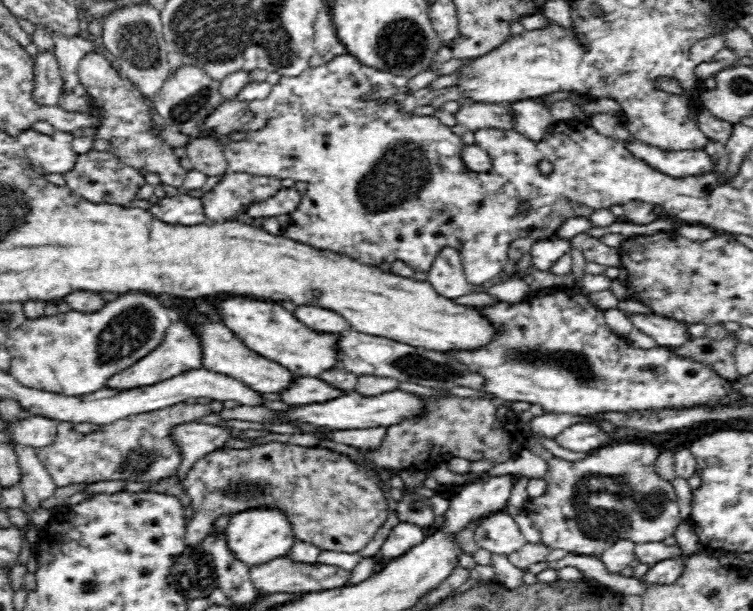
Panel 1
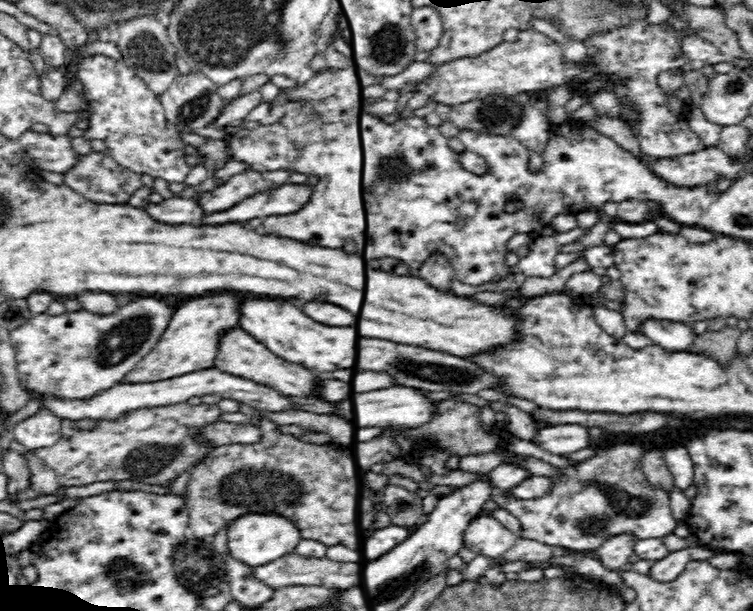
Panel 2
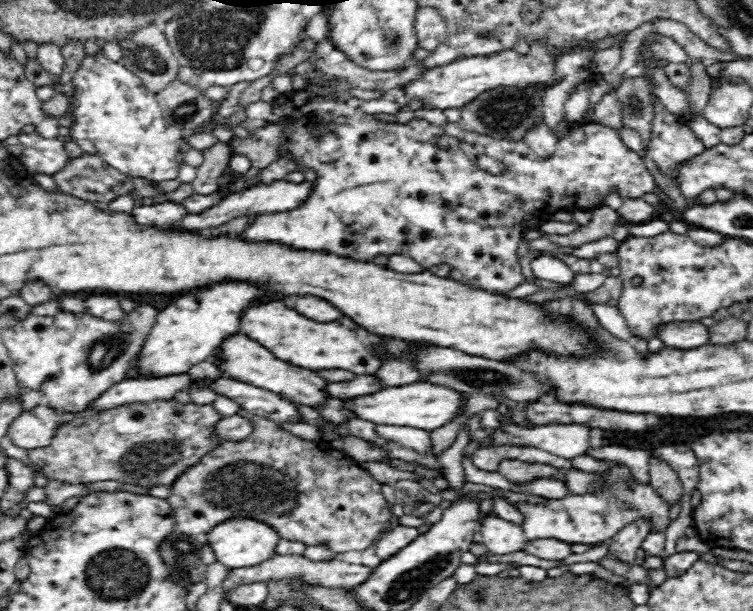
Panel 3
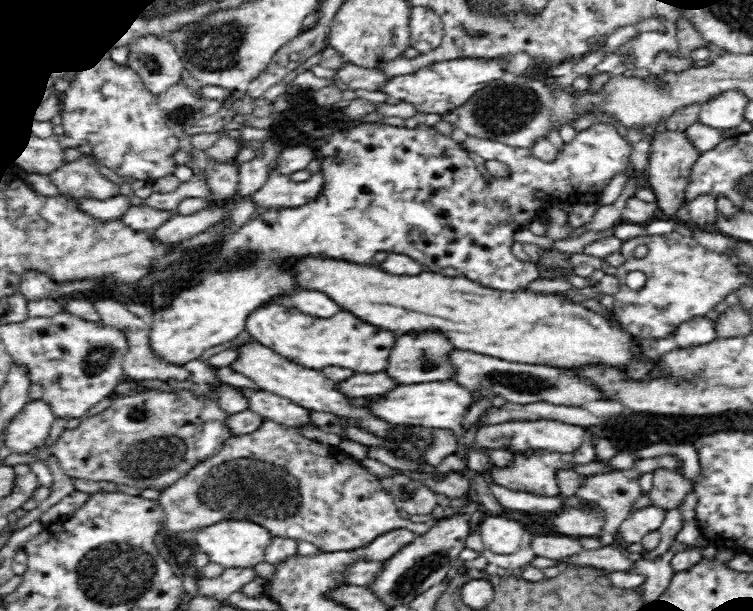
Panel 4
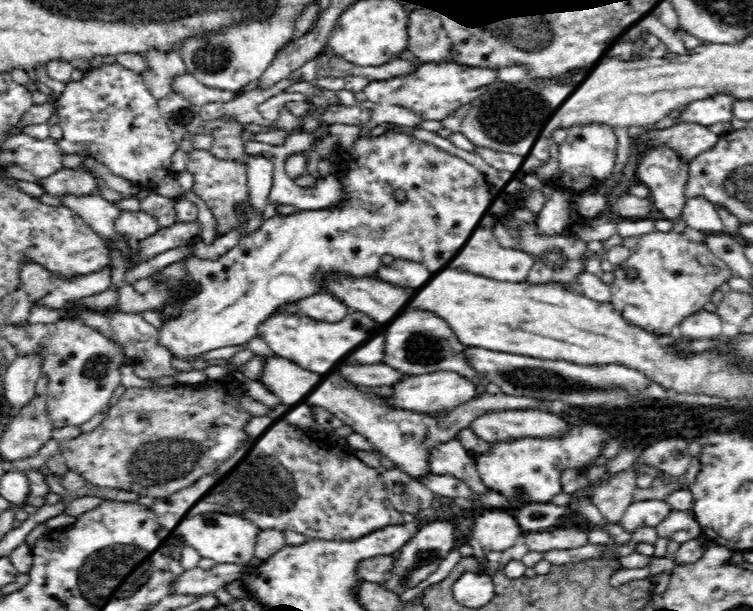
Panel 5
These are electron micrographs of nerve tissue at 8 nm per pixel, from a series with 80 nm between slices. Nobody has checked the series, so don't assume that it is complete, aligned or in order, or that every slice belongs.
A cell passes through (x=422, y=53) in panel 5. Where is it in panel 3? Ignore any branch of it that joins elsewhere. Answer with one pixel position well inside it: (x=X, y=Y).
(x=432, y=30)

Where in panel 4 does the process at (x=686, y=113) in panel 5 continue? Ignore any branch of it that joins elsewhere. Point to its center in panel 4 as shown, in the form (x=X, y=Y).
(x=725, y=111)

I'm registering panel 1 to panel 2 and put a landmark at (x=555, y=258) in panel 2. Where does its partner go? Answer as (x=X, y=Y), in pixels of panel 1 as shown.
(x=562, y=258)

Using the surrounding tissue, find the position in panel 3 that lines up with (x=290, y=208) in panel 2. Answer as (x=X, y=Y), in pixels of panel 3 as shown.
(x=284, y=208)

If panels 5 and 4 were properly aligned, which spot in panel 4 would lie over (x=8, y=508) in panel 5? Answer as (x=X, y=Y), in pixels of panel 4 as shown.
(x=4, y=504)

